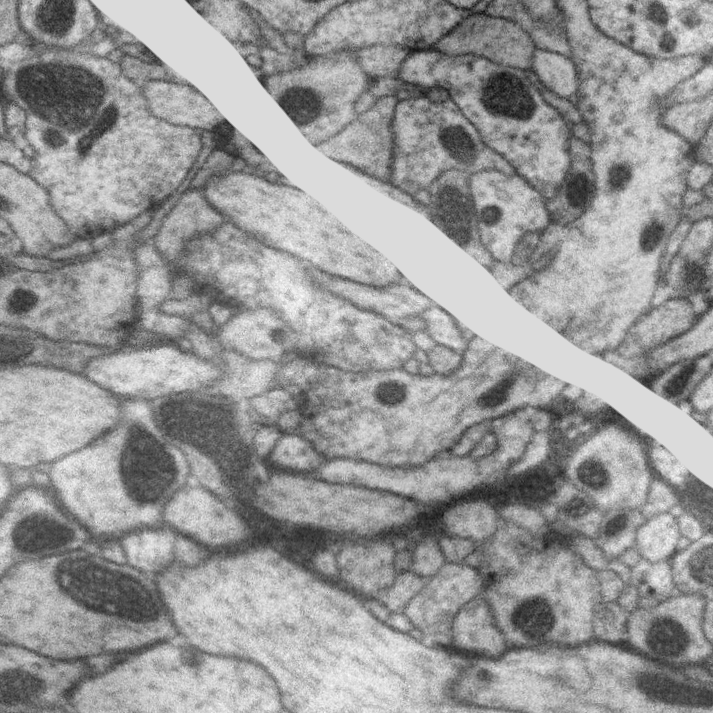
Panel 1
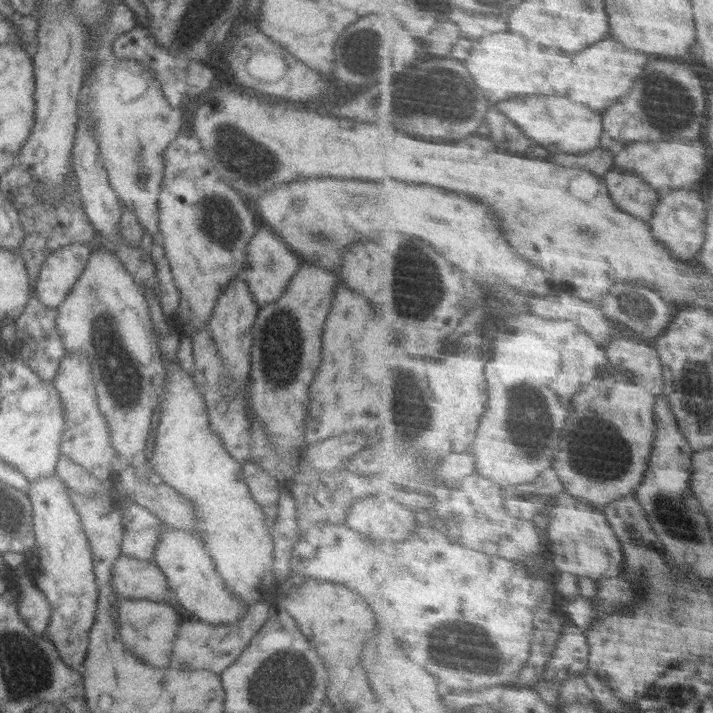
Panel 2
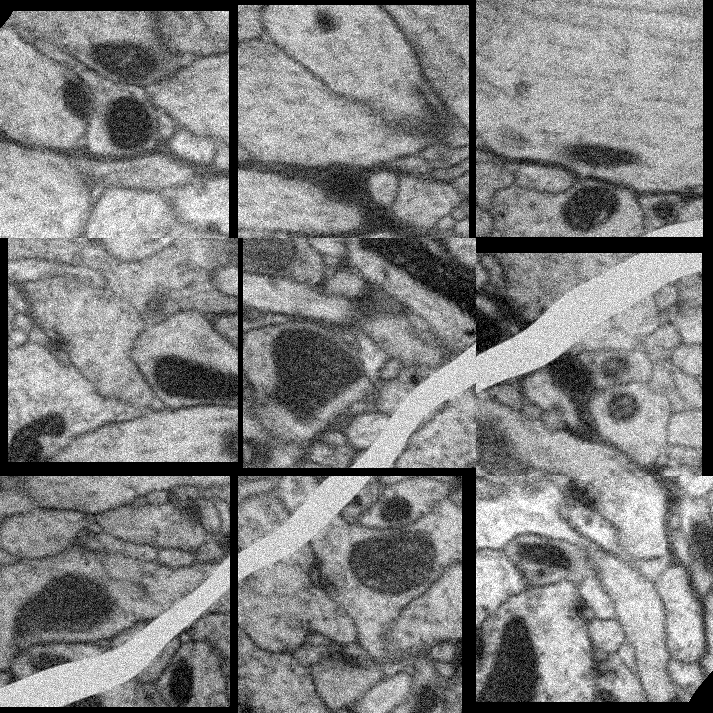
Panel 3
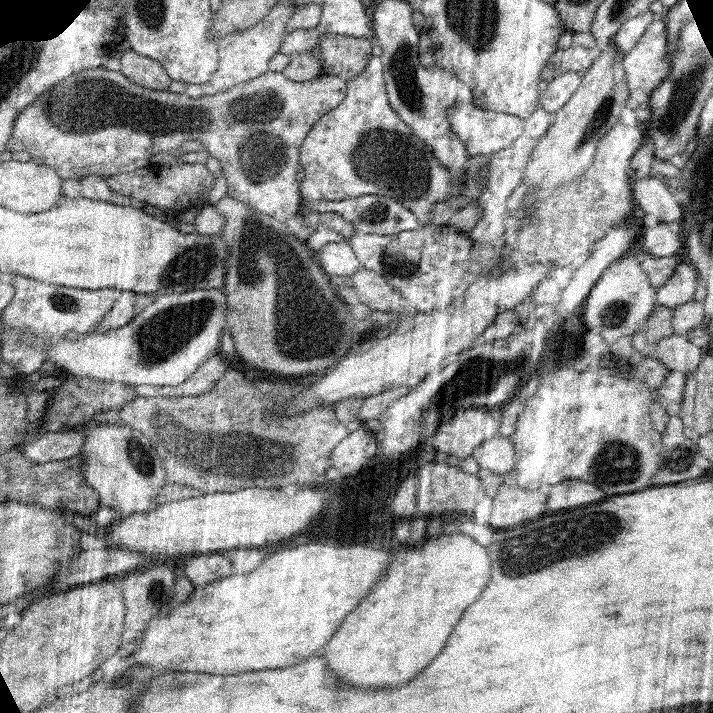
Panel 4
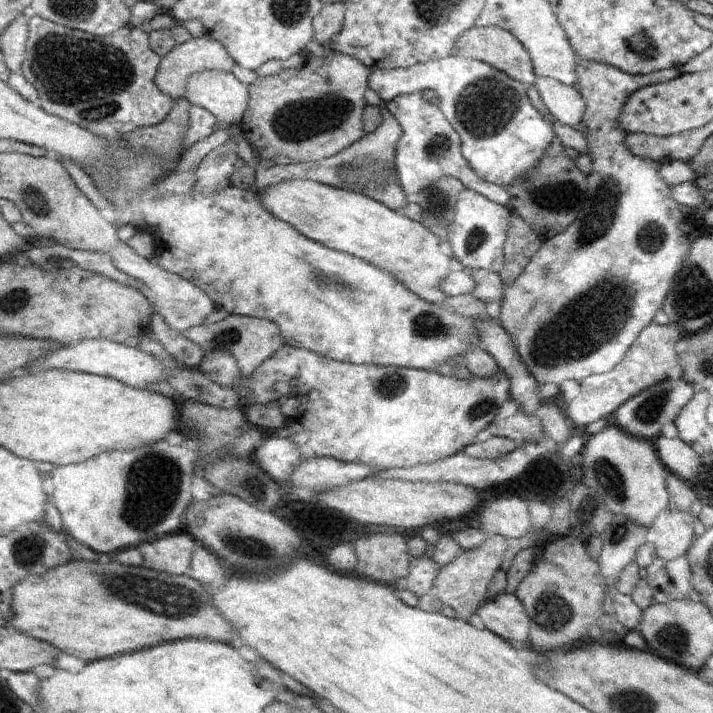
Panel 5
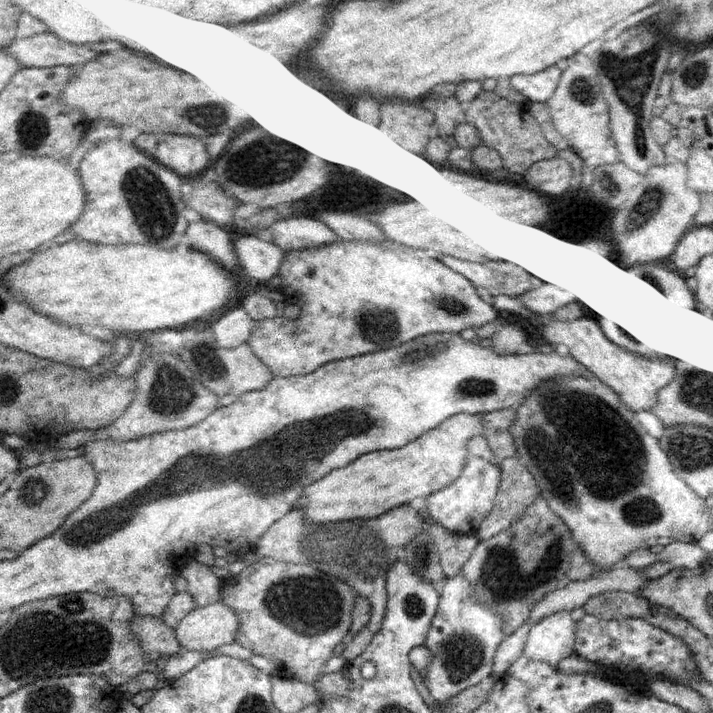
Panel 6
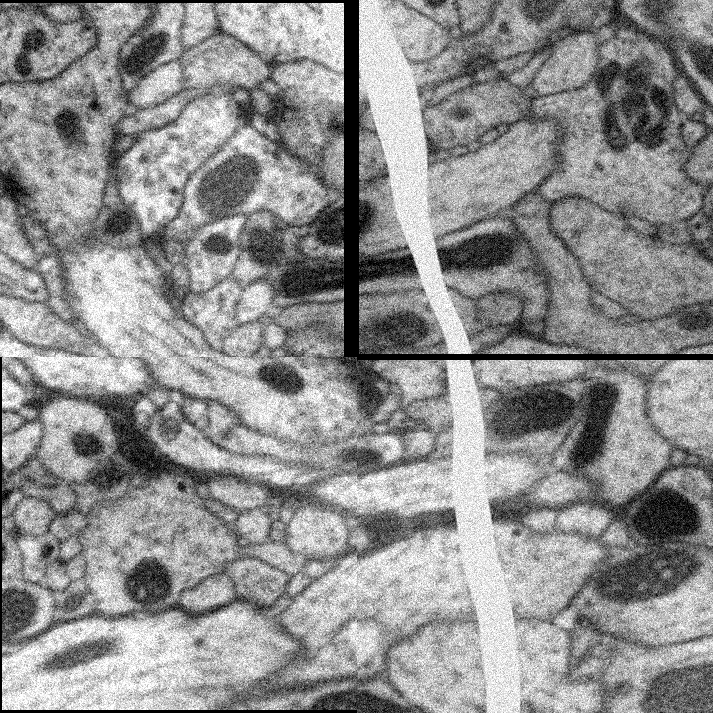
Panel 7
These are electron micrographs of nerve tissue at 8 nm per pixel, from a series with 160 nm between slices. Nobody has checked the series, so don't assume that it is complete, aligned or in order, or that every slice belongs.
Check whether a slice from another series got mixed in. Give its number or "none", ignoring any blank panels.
2

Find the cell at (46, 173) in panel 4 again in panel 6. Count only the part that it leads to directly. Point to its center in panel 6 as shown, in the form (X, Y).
(205, 627)

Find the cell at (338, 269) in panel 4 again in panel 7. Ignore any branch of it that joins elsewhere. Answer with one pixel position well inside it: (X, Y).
(255, 301)

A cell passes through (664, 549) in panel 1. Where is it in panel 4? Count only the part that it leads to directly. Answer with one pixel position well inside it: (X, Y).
(675, 353)

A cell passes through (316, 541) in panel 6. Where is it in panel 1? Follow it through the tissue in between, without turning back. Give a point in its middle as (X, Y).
(366, 144)

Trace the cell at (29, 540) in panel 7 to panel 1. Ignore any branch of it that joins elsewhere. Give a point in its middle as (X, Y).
(653, 582)

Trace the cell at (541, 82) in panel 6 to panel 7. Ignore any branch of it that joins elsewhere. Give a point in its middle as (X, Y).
(215, 593)

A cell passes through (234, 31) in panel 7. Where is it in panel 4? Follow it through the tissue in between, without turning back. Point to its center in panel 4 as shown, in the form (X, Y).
(243, 57)

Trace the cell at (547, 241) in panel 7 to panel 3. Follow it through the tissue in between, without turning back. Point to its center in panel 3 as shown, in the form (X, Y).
(176, 279)

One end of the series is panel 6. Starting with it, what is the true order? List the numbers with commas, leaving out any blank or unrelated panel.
6, 5, 1, 7, 3, 4

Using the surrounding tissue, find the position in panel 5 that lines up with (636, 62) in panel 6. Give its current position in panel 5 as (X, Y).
(606, 654)

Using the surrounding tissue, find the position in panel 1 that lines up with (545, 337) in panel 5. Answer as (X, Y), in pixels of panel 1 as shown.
(557, 322)

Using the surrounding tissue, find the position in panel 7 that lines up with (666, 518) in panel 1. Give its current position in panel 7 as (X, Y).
(18, 503)

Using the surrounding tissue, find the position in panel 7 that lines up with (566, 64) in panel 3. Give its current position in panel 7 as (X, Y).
(237, 698)

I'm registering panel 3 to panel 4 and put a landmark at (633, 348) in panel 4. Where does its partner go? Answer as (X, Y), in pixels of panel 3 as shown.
(636, 378)

